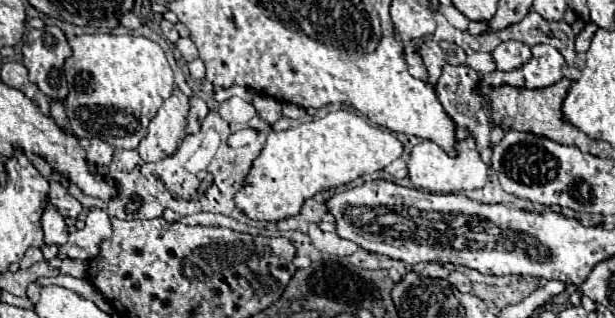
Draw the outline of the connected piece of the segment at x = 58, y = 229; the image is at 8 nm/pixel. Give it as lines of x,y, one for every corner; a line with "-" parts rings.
51,201
45,205
41,225
45,231
45,243
47,245
61,245
63,241
67,241
69,233
67,233
65,217
57,211
57,207

